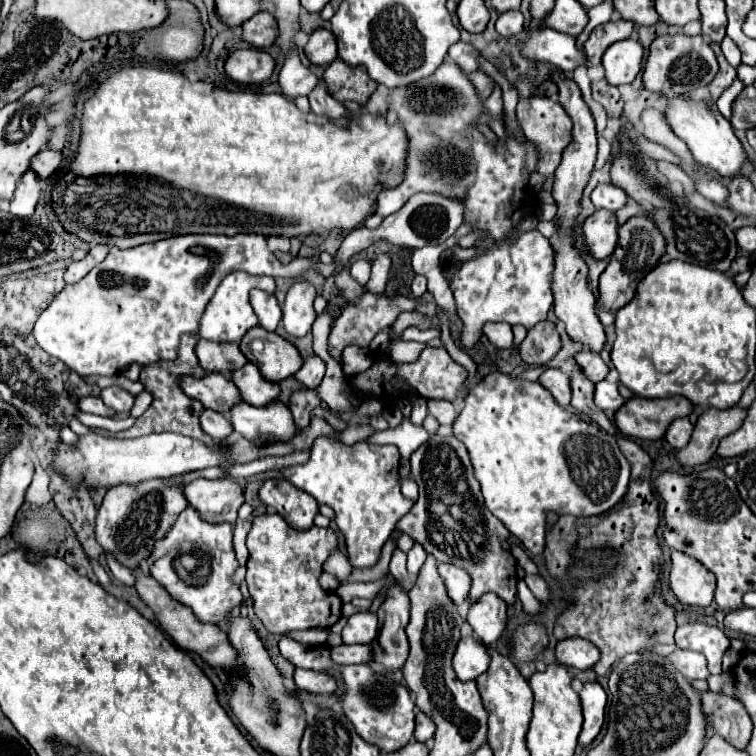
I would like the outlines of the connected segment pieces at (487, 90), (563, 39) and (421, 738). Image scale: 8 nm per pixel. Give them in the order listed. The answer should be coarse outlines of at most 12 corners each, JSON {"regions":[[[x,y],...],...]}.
{"regions":[[[481,72],[469,74],[483,98],[491,94],[491,78]],[[551,28],[529,30],[521,52],[563,72],[587,64],[575,38]],[[417,712],[415,740],[429,742],[435,732],[435,724]]]}

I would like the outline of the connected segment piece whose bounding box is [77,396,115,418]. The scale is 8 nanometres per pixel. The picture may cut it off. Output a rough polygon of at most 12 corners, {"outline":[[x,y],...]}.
{"outline":[[95,396],[79,398],[77,406],[83,412],[97,416],[115,416]]}

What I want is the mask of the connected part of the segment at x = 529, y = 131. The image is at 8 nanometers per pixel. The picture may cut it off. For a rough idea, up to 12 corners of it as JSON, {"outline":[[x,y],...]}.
{"outline":[[519,98],[517,122],[539,148],[539,172],[551,176],[571,142],[559,102]]}

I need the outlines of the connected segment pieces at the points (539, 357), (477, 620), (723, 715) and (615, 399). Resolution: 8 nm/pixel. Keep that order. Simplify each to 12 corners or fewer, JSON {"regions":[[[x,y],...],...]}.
{"regions":[[[543,320],[527,332],[519,354],[543,366],[559,350],[555,324]],[[495,594],[469,608],[467,622],[485,644],[507,626],[507,604]],[[701,693],[709,732],[743,750],[751,718],[732,696]],[[615,382],[595,384],[595,404],[615,412],[625,404]]]}

